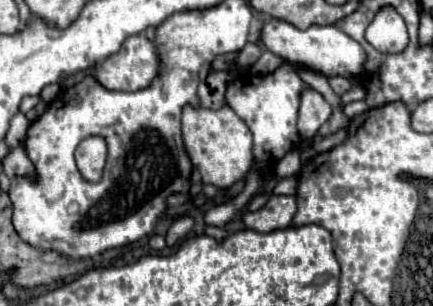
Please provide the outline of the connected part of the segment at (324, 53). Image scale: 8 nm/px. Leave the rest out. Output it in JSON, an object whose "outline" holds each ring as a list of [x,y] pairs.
{"outline":[[[268,18],[268,20],[264,20],[262,30],[260,30],[260,42],[272,54],[278,54],[290,62],[300,62],[328,78],[330,76],[352,78],[352,76],[360,74],[362,62],[366,60],[366,52],[362,50],[362,46],[358,46],[358,42],[354,42],[350,36],[342,34],[342,30],[338,26],[310,26],[302,32],[288,22]]]}

